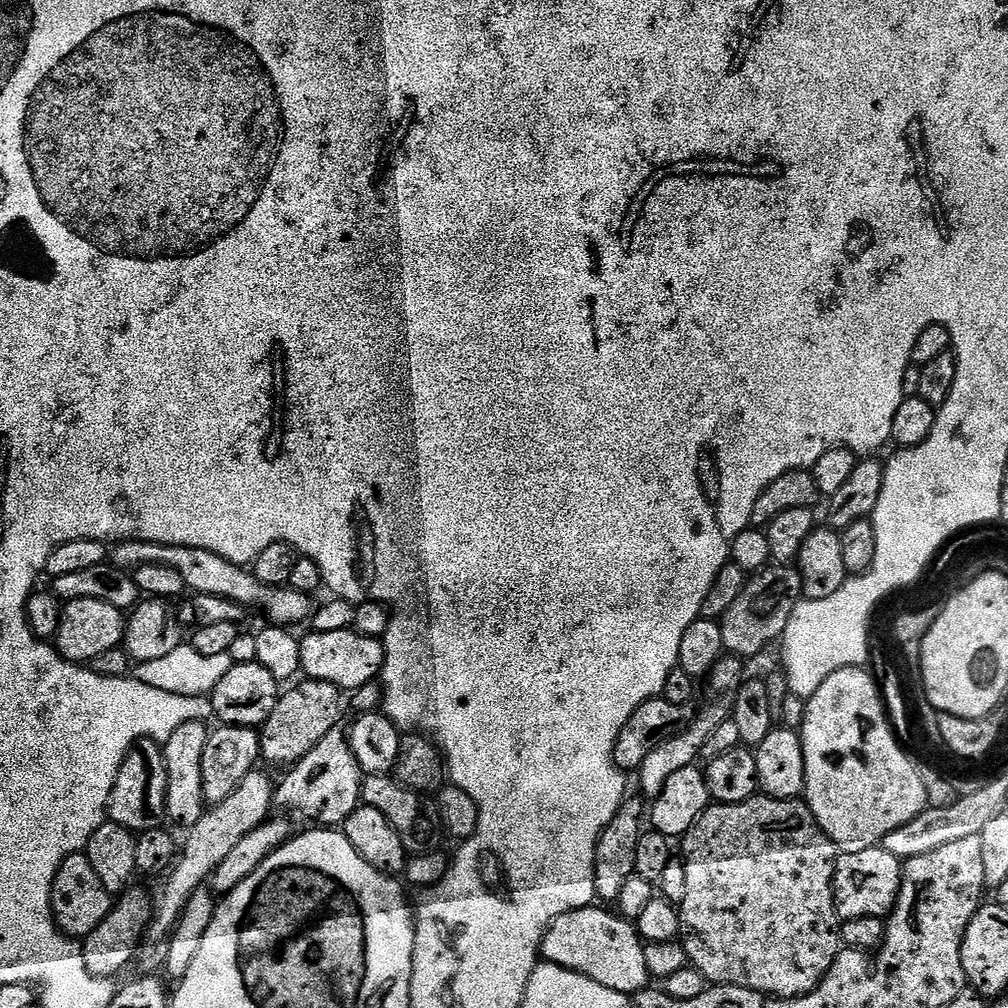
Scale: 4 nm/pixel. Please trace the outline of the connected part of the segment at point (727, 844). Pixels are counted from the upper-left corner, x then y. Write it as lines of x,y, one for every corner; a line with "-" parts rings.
757,794
746,802
727,805
726,812
728,817
712,828
716,835
713,844
704,840
700,822
682,837
686,898
678,911
689,965
697,968
709,985
729,984
778,1000
808,996
842,951
834,891
836,843
819,828
800,798
776,800

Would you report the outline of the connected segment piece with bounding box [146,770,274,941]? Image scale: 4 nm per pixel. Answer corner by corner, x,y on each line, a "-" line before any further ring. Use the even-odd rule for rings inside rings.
253,770
249,776
242,778
238,790
234,790
234,794
226,798
226,802
209,807
204,816
198,818
198,822
194,822
192,828
187,829
185,836
188,837
182,840
178,859
163,881
164,889
161,890
160,897
155,897
152,922
148,925
146,933
149,941
151,939
163,941
171,933
190,898
209,883
212,873
220,865
222,858
226,858
226,854
230,854
230,850
234,850
234,846
238,846
238,842
242,842
242,838
246,838
250,830
254,830
269,819
271,812
268,811
273,811
274,808
272,803
274,780
260,771

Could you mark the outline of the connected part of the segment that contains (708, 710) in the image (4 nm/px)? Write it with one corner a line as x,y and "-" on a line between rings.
722,658
719,660
710,673
712,688
717,692
717,696
701,712
693,715
692,722
686,731
674,738
670,738
670,742
662,742
662,746
650,750
646,762
642,762
642,766
638,769
640,788
648,795
648,798
654,798
658,794
662,794
662,786
666,786
666,778
672,777
676,771
682,770
686,766
696,764
700,760
702,746
706,746
710,734
714,734
714,730
717,726
722,726
722,722
729,720
732,715
733,699
742,683
740,664
741,661
736,658

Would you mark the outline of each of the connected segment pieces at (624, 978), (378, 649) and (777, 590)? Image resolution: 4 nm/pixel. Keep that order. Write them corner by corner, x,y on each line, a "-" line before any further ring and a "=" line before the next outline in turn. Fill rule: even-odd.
589,906
567,912
557,918
553,924
548,925
544,932
544,941
540,944
541,957
547,963
557,964
566,970
572,970
583,976
589,976
594,982
602,986
610,986
610,990
618,990
625,994
635,994
649,987
650,977
646,966
644,953
645,941
640,939
635,927
623,916
615,911
607,912
604,908
=
352,628
330,630
330,634
309,631
307,635
300,640
300,670
307,679
332,683
341,690
355,690
373,683
384,671
384,645
380,640
363,636
=
769,566
757,572
745,583
742,594
734,601
734,606
726,610
719,621
725,653
736,658
756,656
763,648
779,641
790,622
790,614
802,596
800,574
792,566

